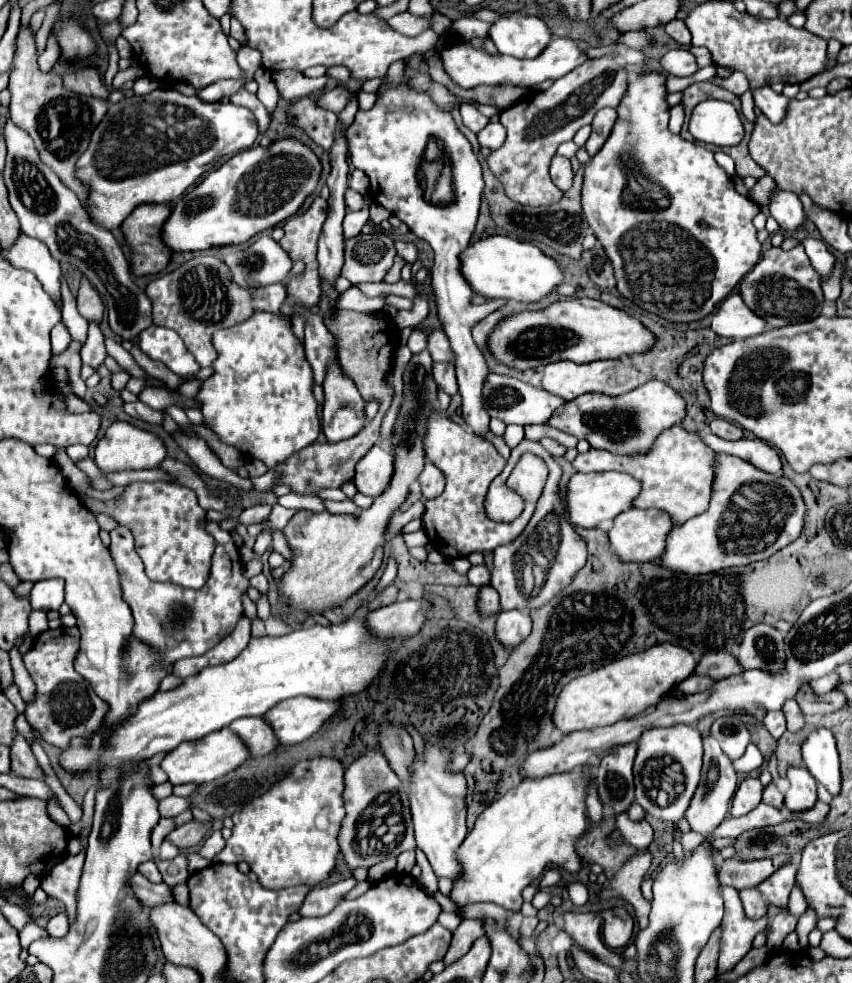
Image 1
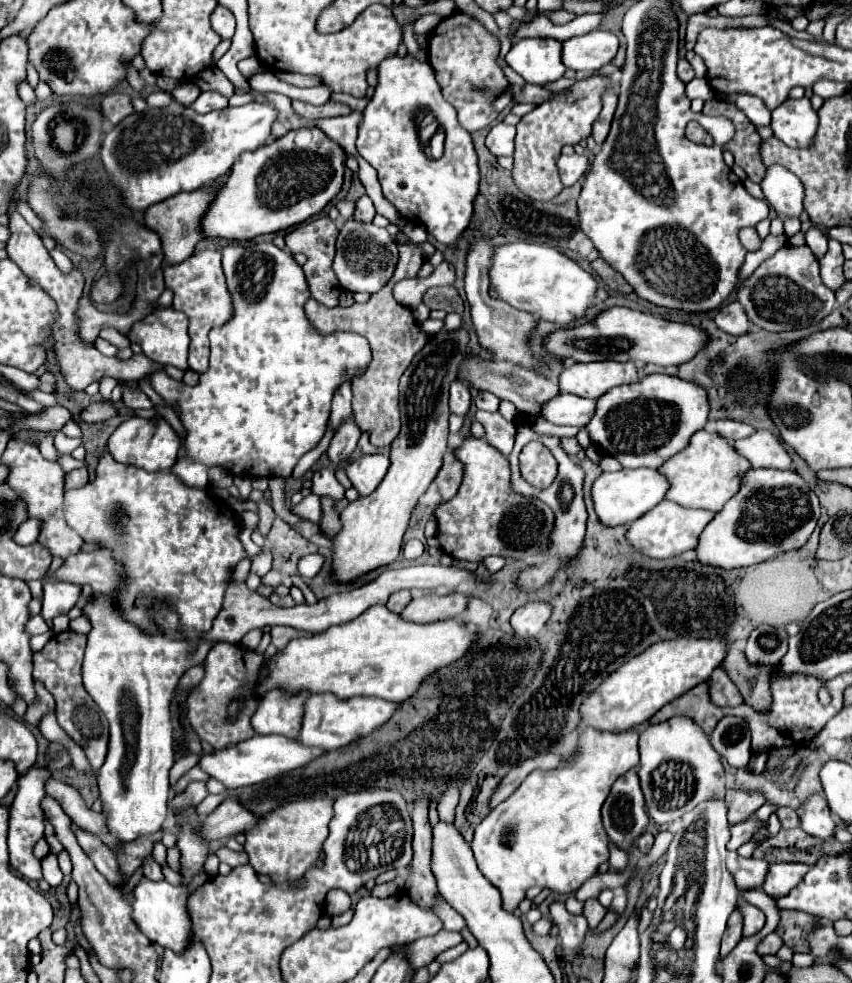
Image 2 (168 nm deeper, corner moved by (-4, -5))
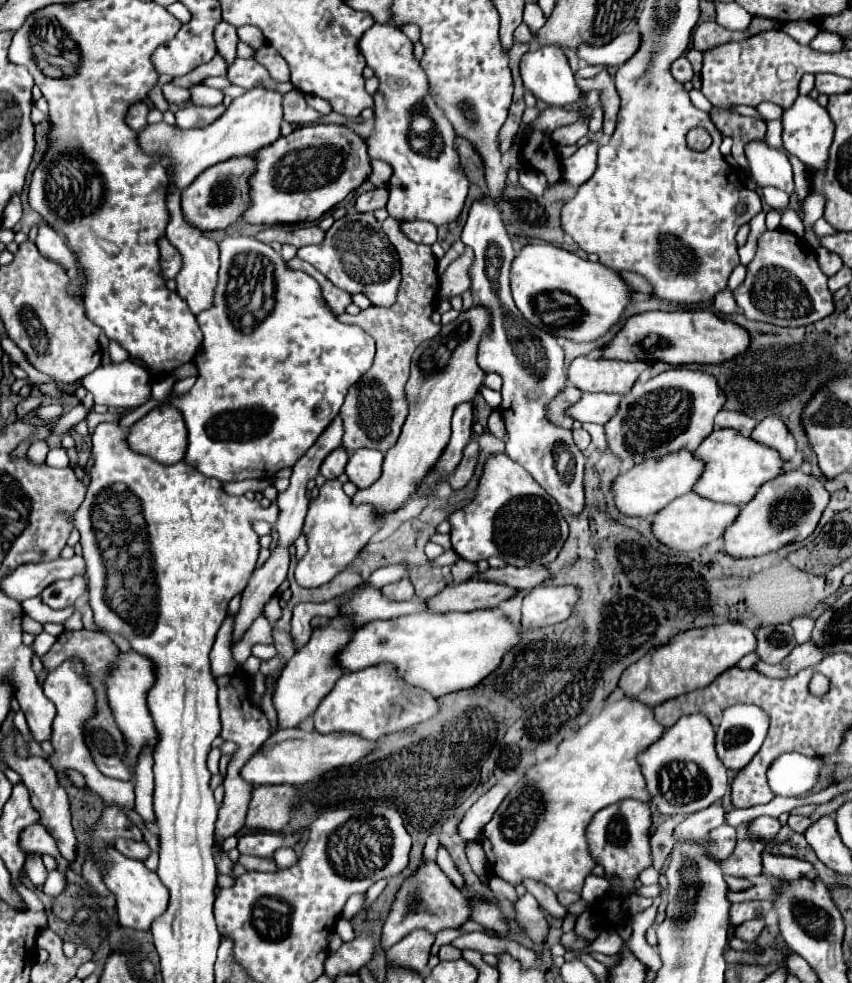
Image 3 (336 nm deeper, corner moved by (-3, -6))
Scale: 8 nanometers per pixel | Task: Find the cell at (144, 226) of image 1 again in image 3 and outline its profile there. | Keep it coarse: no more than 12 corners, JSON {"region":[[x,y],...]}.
{"region":[[252,155],[200,173],[182,191],[186,221],[226,229],[250,207]]}

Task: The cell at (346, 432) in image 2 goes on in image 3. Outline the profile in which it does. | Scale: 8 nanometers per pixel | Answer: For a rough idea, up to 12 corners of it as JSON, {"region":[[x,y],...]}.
{"region":[[342,447],[324,459],[320,475],[324,479],[340,477],[348,463]]}

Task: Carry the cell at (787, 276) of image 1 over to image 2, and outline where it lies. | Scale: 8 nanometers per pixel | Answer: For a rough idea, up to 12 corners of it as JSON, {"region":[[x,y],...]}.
{"region":[[785,246],[737,290],[769,332],[819,324],[835,292],[809,246]]}

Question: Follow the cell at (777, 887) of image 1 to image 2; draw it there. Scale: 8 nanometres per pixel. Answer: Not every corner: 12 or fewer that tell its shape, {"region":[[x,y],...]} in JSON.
{"region":[[771,864],[763,892],[779,900],[803,880],[807,864]]}

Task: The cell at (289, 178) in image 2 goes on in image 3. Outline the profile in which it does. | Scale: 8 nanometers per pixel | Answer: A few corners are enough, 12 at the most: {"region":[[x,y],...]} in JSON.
{"region":[[306,125],[256,153],[252,225],[318,221],[372,173],[366,141]]}

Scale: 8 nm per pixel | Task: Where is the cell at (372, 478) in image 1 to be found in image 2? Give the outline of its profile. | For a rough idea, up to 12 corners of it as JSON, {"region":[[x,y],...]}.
{"region":[[357,452],[347,476],[369,496],[389,470],[389,456]]}

